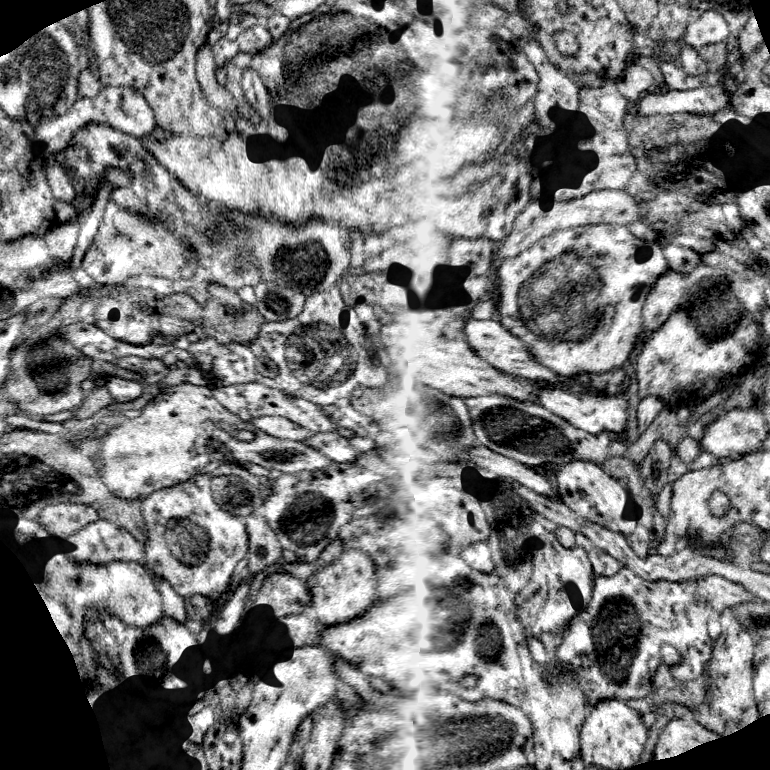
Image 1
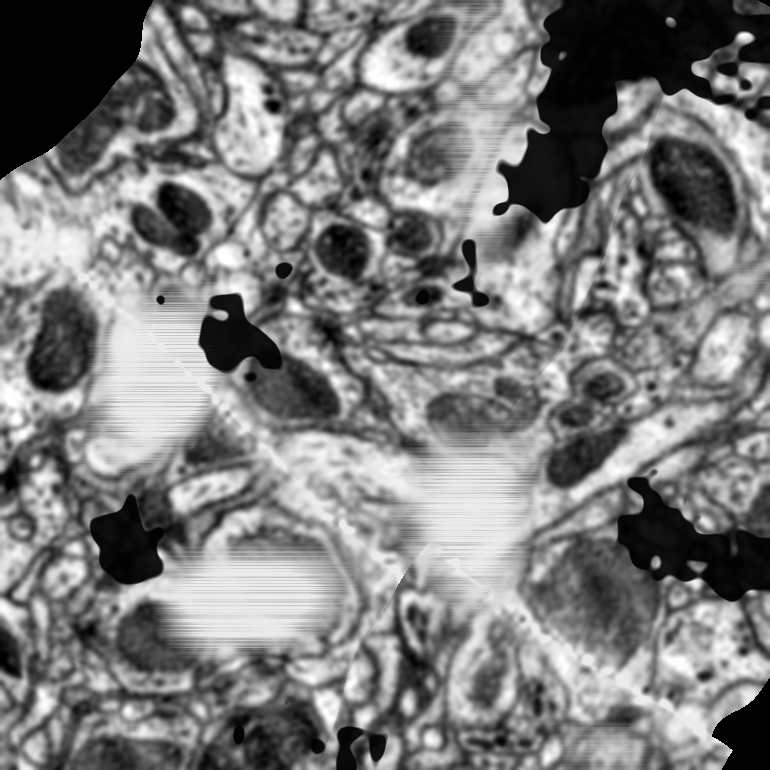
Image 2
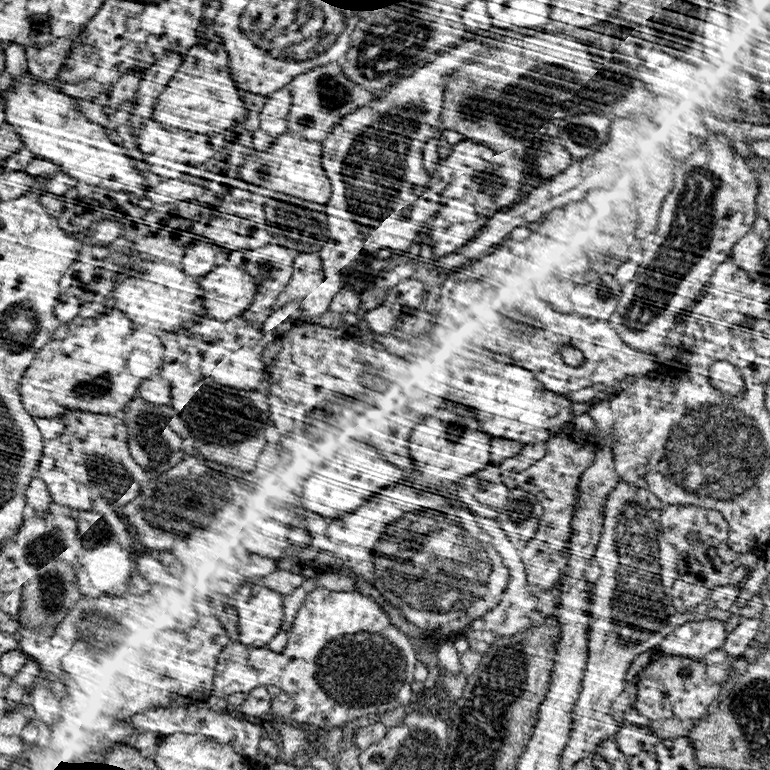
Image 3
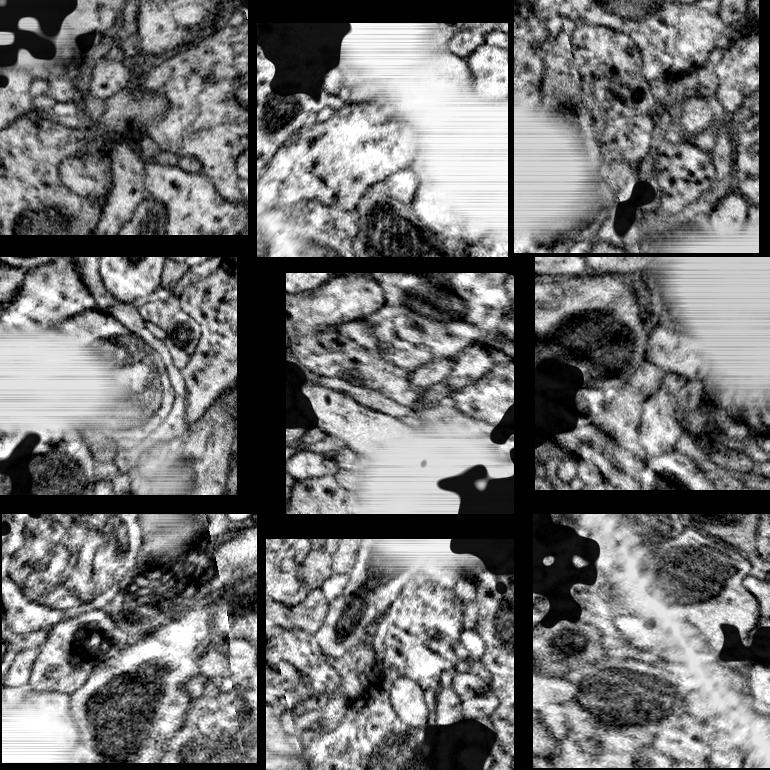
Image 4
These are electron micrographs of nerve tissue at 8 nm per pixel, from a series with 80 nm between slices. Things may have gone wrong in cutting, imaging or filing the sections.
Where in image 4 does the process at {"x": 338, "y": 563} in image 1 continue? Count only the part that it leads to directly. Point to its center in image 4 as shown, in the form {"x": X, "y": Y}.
{"x": 495, "y": 74}

